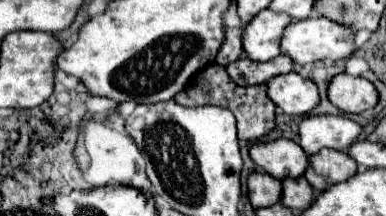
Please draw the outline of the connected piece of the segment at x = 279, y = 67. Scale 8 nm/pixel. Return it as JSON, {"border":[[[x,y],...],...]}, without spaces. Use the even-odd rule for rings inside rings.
{"border":[[[278,55],[276,59],[270,59],[264,63],[256,63],[252,59],[238,59],[230,63],[226,69],[236,85],[246,87],[246,85],[262,85],[276,75],[292,73],[294,63],[292,59],[288,59],[288,55]]]}

